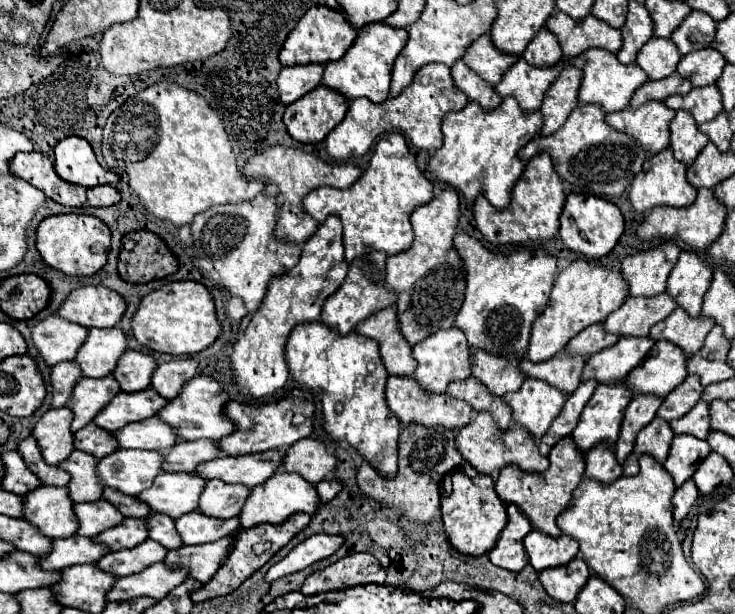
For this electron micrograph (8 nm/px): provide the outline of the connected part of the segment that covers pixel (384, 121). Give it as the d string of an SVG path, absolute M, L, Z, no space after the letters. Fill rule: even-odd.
M440 63L424 65L416 73L414 81L394 99L386 99L380 105L370 103L364 97L350 101L344 121L326 137L326 153L334 161L358 159L368 153L376 137L390 131L398 131L406 135L412 141L412 145L418 149L424 149L424 151L440 149L442 147L442 131L440 131L442 117L448 111L460 111L466 103L468 103L466 95L454 89L454 81L450 77L448 65L440 65Z

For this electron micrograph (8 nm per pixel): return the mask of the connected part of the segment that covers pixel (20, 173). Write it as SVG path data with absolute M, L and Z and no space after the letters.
M32 151L32 153L16 153L14 159L12 159L12 163L10 163L10 173L12 173L14 177L20 177L20 179L24 179L26 183L34 185L34 187L40 189L48 199L52 199L52 201L56 201L56 203L60 203L60 205L70 205L70 207L108 207L108 205L120 201L120 193L118 193L114 187L110 187L110 185L100 185L100 187L88 189L88 187L72 185L72 183L60 179L60 177L56 175L54 165L50 163L50 159L48 159L46 155L42 155L42 153L36 153L36 151Z

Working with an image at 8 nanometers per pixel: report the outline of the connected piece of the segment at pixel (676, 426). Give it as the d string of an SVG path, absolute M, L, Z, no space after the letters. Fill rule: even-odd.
M700 401L692 411L688 411L684 417L670 421L670 427L674 435L694 435L698 439L706 439L710 433L710 413L708 413L708 403Z

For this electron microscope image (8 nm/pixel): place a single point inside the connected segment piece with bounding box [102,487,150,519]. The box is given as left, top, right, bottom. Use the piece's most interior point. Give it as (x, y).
(129, 506)

